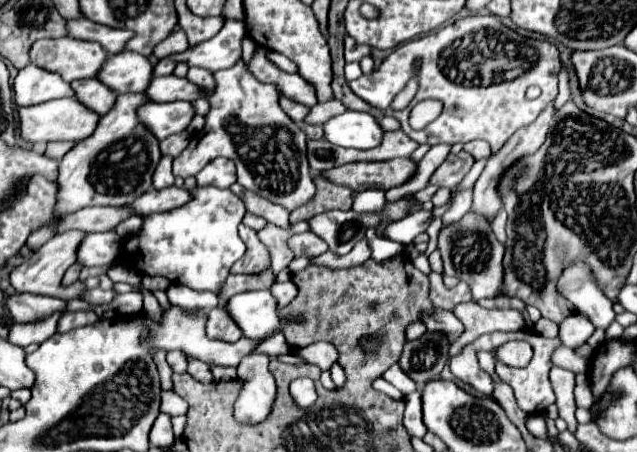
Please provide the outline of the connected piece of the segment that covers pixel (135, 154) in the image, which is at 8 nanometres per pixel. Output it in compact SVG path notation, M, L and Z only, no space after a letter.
M145 92L119 94L115 106L99 120L95 134L77 142L65 154L59 166L57 220L85 206L125 206L151 188L151 176L159 164L161 150L159 140L139 122L137 108L143 102L149 102Z

